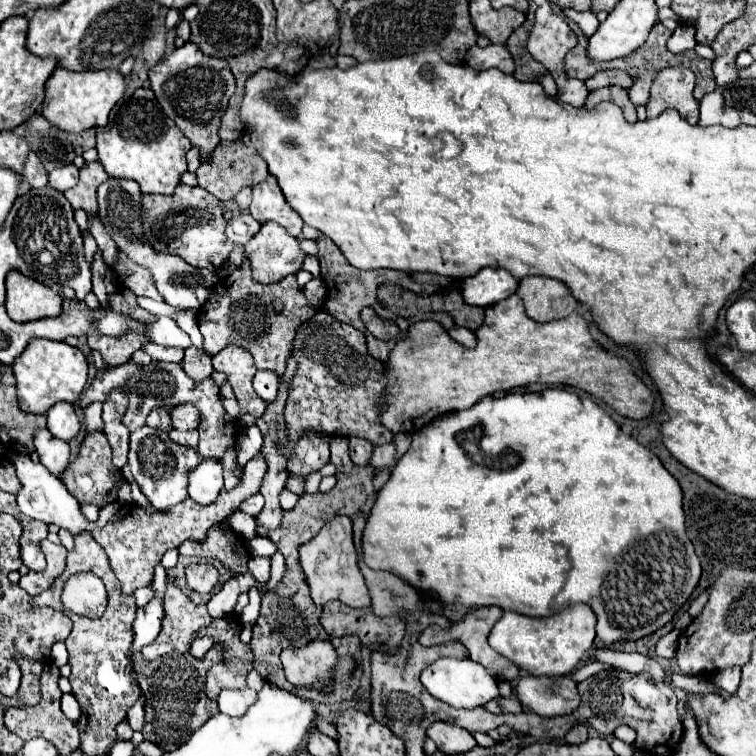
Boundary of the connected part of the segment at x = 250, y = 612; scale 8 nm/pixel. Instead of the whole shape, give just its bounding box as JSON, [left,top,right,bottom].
[239,587,261,629]

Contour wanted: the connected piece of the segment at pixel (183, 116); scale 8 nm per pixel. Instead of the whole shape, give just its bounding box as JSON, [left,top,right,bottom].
[150,42,234,156]

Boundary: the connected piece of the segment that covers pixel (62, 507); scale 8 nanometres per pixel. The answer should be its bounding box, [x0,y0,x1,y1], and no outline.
[12,454,92,536]

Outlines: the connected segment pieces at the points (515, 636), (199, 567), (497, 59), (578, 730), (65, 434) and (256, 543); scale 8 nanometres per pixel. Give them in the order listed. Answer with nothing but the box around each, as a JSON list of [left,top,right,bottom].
[[490,604,596,676],[186,564,218,594],[466,44,514,74],[564,724,588,744],[48,402,80,440],[248,536,276,556]]

